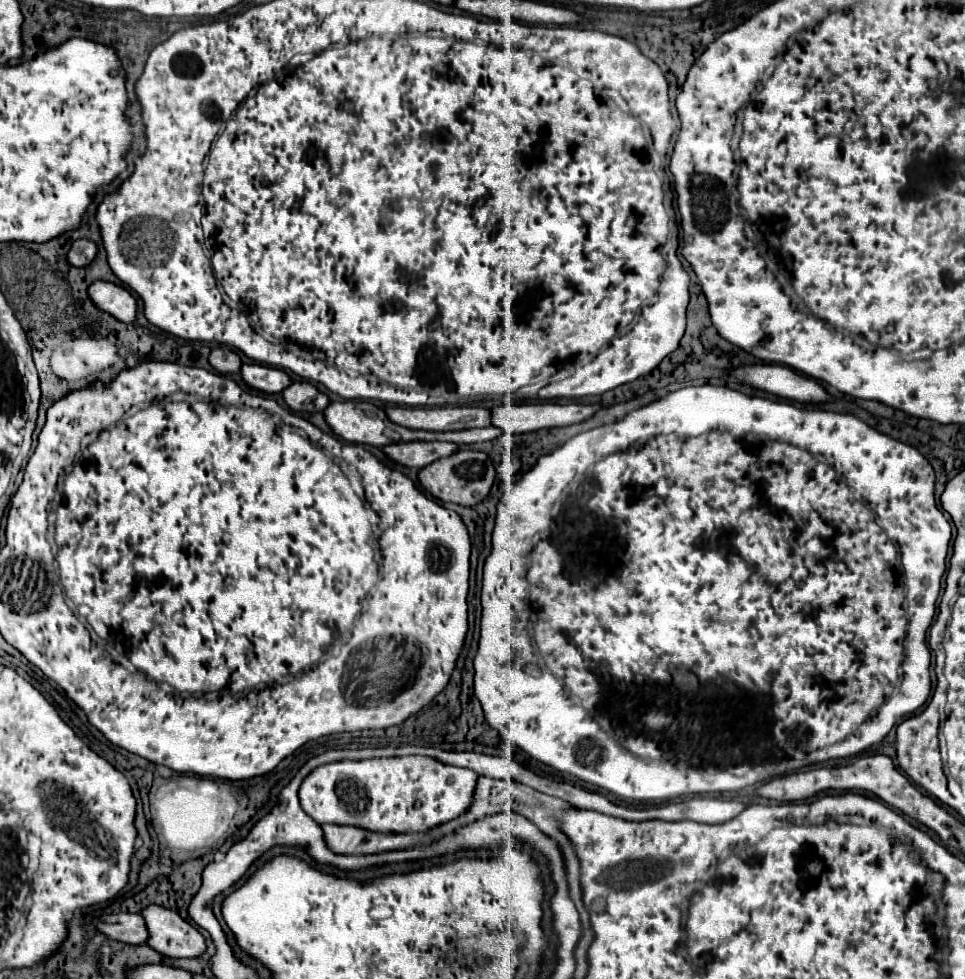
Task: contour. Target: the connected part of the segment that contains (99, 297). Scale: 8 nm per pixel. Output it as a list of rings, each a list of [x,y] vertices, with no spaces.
[[[96,280],[88,288],[90,300],[94,300],[94,306],[102,312],[108,312],[120,322],[134,322],[136,320],[136,300],[132,294],[112,282]]]

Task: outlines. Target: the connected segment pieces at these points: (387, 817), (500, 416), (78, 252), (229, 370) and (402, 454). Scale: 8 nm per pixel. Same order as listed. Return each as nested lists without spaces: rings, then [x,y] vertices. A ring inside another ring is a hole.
[[[390,756],[390,758],[366,758],[366,760],[342,760],[314,768],[300,784],[298,798],[308,816],[318,824],[334,822],[342,826],[360,826],[374,832],[422,832],[440,822],[448,822],[460,816],[474,798],[478,774],[466,768],[450,766],[428,756]]]
[[[502,404],[492,410],[492,426],[508,432],[522,434],[540,428],[578,424],[590,418],[600,406],[584,404]]]
[[[74,240],[68,250],[68,260],[72,266],[86,266],[96,256],[96,244],[90,240]]]
[[[214,348],[208,356],[208,362],[214,370],[218,370],[220,374],[234,374],[240,370],[242,362],[238,358],[236,352],[232,352],[230,348]]]
[[[398,442],[388,444],[382,452],[396,464],[420,470],[438,458],[450,456],[456,448],[452,442]]]

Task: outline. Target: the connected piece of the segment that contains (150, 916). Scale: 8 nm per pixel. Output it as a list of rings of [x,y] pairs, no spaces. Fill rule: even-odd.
[[[148,904],[140,914],[144,916],[150,932],[150,940],[146,940],[146,944],[156,952],[174,958],[190,958],[204,952],[206,944],[202,934],[176,912],[158,904]]]

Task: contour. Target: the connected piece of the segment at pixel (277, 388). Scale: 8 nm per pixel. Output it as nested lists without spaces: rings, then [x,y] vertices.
[[[244,364],[242,366],[242,378],[250,388],[256,388],[260,392],[282,392],[288,384],[290,378],[286,376],[286,372],[278,370],[278,368],[270,368],[270,366],[260,366],[260,364]]]

